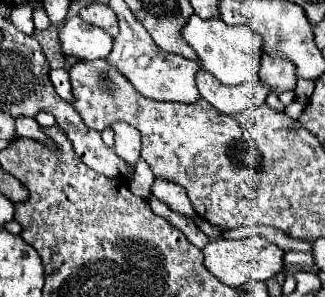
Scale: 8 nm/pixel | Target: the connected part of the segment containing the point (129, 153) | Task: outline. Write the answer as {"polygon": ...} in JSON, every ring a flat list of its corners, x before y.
{"polygon":[[126,122,112,124,112,130,114,130,114,140,116,140,114,152,124,162,136,166,136,162,140,160,140,132]]}

